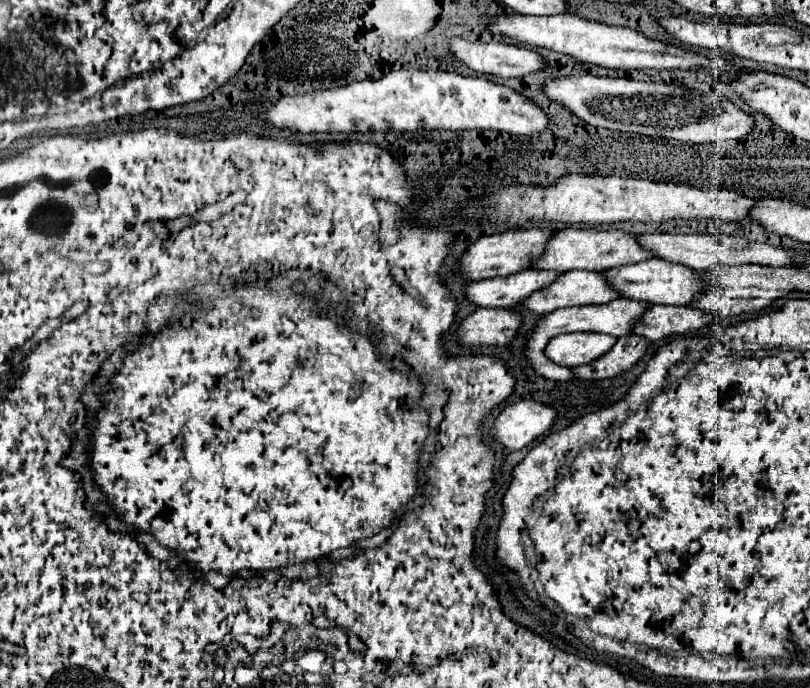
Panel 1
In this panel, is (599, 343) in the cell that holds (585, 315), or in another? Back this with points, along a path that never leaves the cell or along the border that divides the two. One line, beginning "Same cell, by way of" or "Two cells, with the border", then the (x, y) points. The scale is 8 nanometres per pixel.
Two cells, with the border (572, 369), (555, 364), (547, 358), (544, 351), (551, 338), (573, 332), (596, 332), (614, 336), (616, 339)

